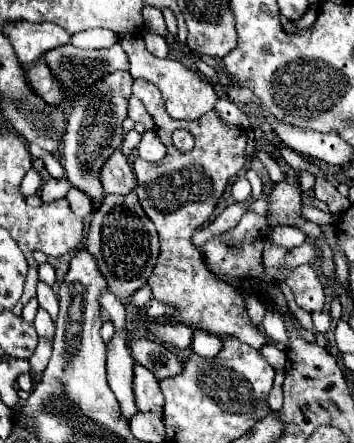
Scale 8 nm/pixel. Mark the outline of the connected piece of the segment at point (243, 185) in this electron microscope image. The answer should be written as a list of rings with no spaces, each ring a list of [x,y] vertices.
[[[238,176],[234,182],[232,182],[232,196],[236,198],[236,202],[242,202],[250,196],[250,182],[246,176]]]

